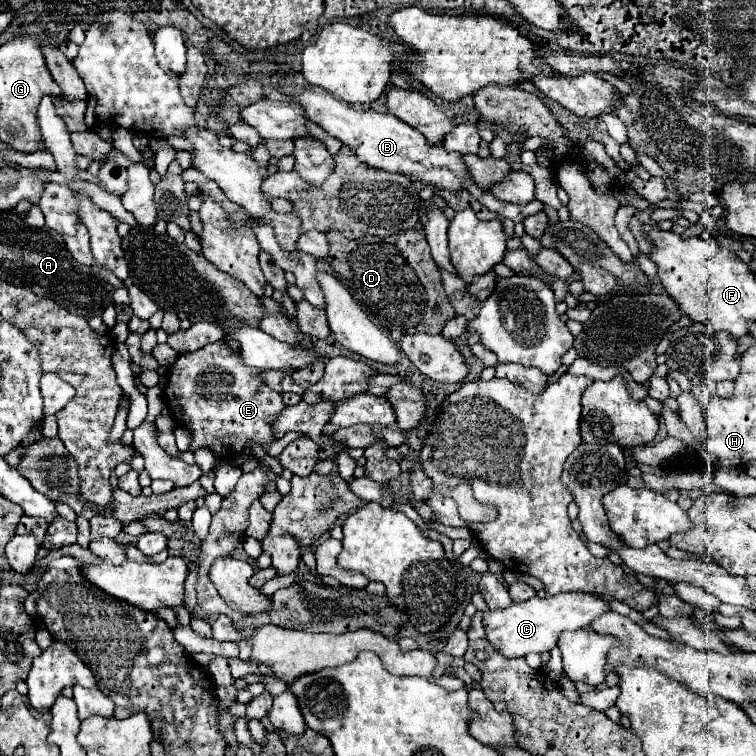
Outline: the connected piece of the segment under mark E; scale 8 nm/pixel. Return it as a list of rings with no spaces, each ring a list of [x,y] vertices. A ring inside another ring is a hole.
[[[225,340],[207,344],[197,352],[179,354],[173,368],[169,370],[169,384],[165,388],[165,402],[169,406],[171,416],[175,416],[177,424],[191,432],[189,452],[197,452],[201,448],[211,450],[217,458],[229,458],[243,452],[247,442],[271,444],[275,440],[273,420],[285,408],[279,392],[273,392],[259,376],[259,370],[249,368],[239,358],[239,352],[231,350]]]

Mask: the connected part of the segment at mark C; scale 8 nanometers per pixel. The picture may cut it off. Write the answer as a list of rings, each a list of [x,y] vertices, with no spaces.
[[[557,594],[547,598],[531,598],[509,608],[489,610],[483,614],[483,624],[489,642],[507,658],[525,656],[529,652],[549,652],[557,646],[557,638],[565,630],[579,630],[589,626],[597,616],[609,612],[609,604],[593,594]]]

